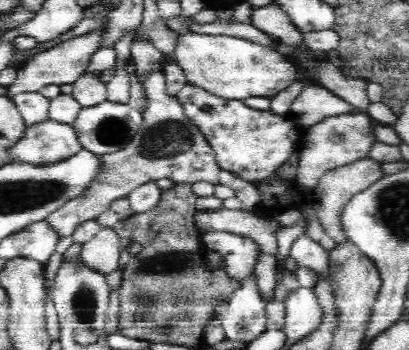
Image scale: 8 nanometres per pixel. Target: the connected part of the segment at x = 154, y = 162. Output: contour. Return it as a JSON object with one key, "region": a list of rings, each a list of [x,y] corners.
{"region":[[[161,69],[150,75],[143,84],[148,105],[142,115],[143,124],[138,133],[118,151],[97,155],[99,172],[94,174],[88,186],[47,216],[48,222],[54,225],[60,237],[73,235],[79,225],[96,219],[104,210],[111,208],[114,199],[127,196],[134,187],[144,182],[157,181],[159,178],[171,178],[175,182],[189,184],[204,179],[215,185],[219,182],[218,173],[221,169],[210,144],[200,130],[189,124],[177,98],[169,98],[165,94],[165,84]]]}

